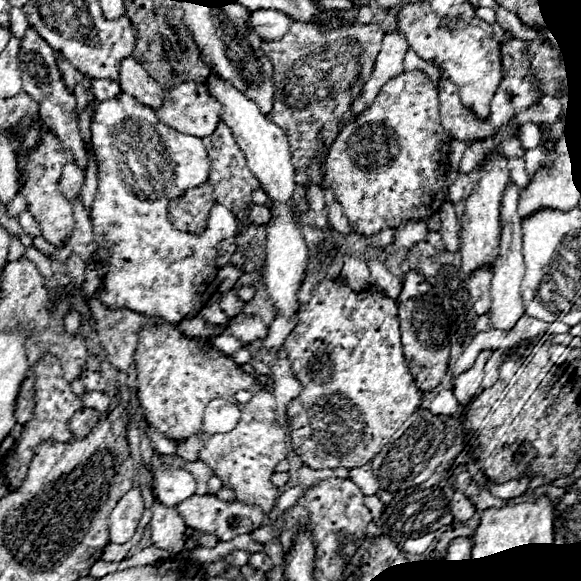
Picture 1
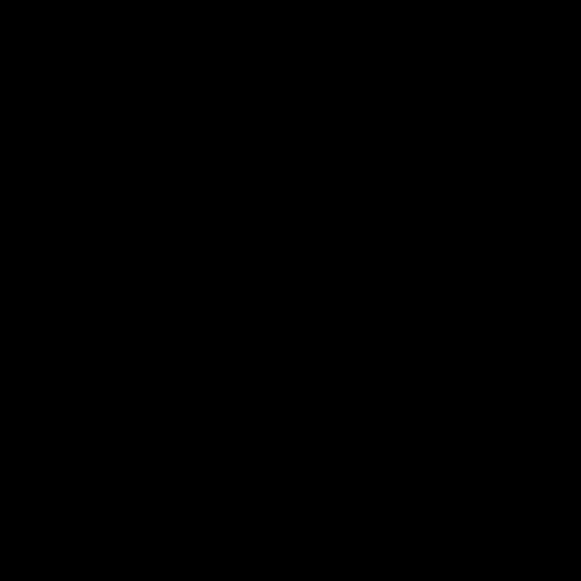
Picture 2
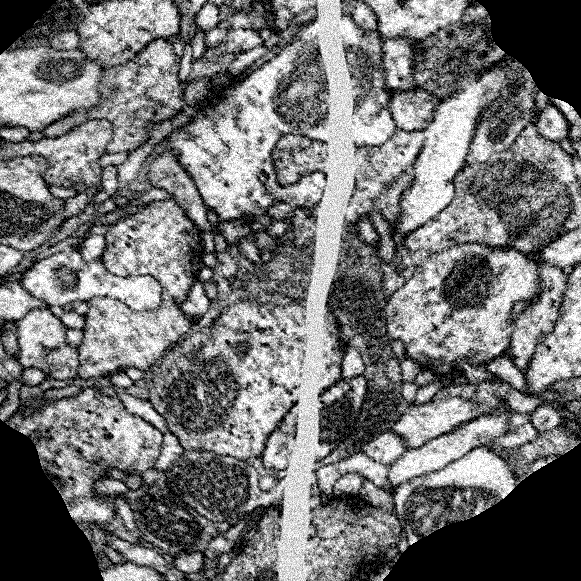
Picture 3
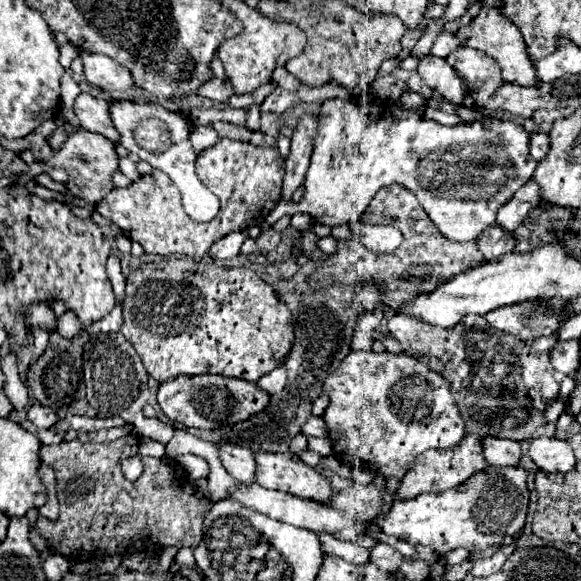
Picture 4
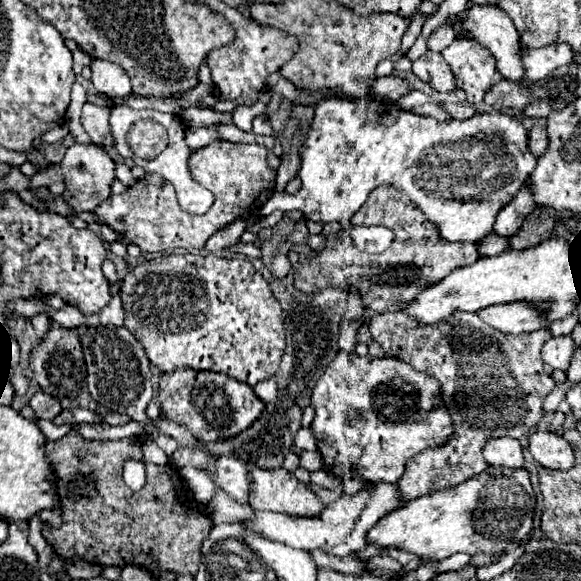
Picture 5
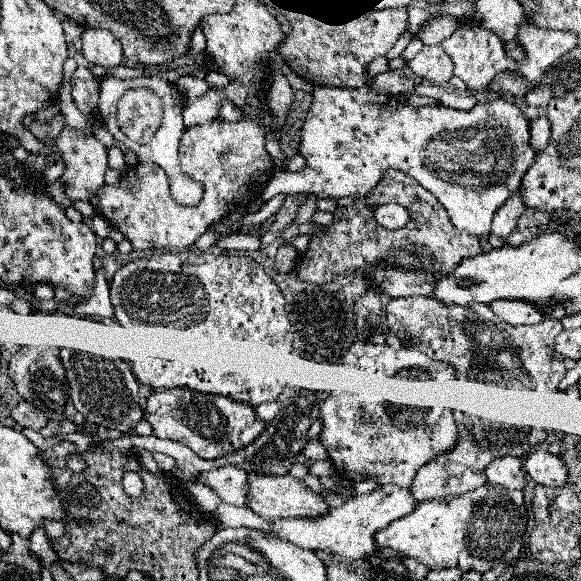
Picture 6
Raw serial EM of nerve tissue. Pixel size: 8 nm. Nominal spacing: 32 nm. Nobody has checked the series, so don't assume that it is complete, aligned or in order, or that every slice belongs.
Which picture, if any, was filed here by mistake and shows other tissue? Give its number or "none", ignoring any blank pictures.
none

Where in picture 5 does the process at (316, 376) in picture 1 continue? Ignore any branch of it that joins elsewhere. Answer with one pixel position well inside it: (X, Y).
(207, 311)

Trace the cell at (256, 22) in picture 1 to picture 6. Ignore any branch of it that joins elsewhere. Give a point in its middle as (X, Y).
(571, 343)

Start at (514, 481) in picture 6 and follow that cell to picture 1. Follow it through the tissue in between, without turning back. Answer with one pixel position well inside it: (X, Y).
(389, 64)

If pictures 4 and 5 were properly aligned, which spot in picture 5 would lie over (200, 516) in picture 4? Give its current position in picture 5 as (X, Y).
(199, 539)

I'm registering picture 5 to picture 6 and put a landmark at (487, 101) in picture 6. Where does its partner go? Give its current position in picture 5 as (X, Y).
(485, 112)

